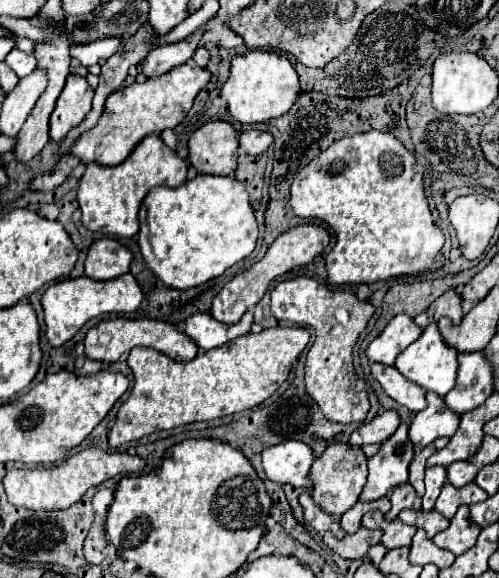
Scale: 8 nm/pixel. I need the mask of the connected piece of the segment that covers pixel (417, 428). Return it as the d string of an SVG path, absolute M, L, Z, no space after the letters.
M426 394L428 408L414 414L408 430L408 440L414 446L428 446L436 438L450 438L460 422L460 416L452 410L446 410L446 404L436 394Z

